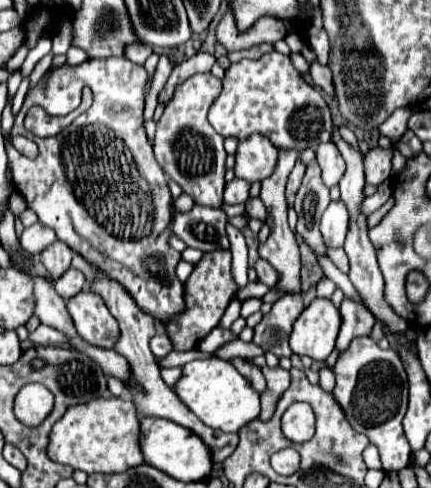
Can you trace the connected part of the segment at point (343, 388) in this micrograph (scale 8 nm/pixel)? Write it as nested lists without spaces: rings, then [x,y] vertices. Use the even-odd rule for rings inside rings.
[[[363,336],[355,338],[339,356],[333,372],[337,376],[337,386],[333,390],[337,402],[345,410],[349,424],[379,448],[385,472],[399,472],[409,466],[411,448],[401,426],[407,408],[409,382],[399,356],[393,350],[381,350],[371,338]]]

